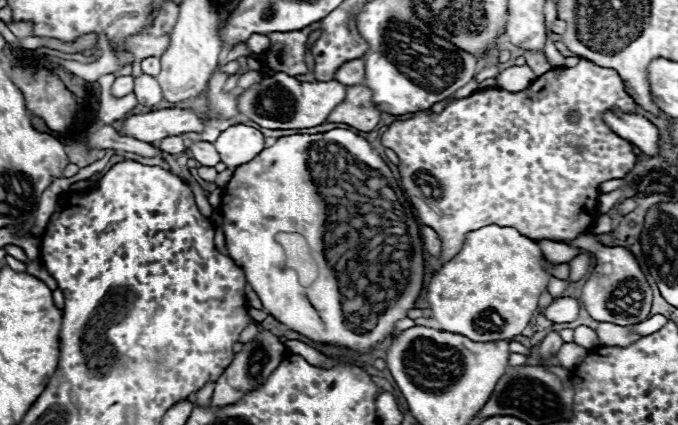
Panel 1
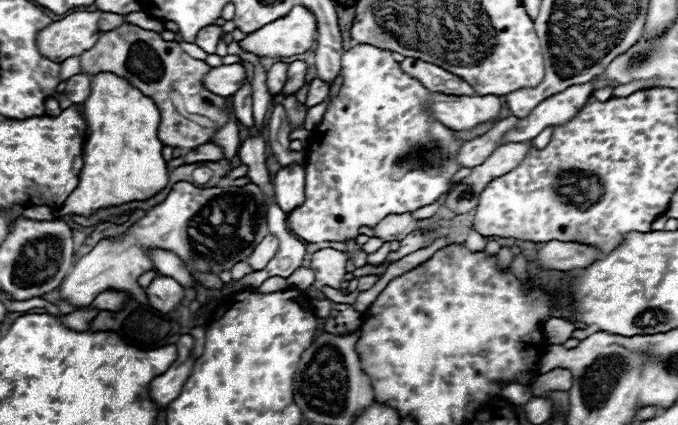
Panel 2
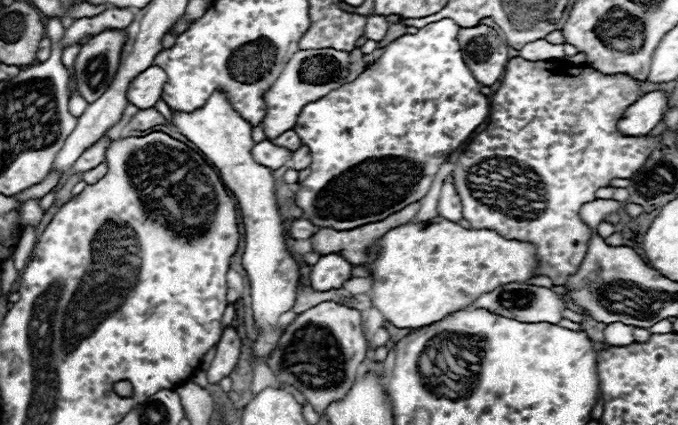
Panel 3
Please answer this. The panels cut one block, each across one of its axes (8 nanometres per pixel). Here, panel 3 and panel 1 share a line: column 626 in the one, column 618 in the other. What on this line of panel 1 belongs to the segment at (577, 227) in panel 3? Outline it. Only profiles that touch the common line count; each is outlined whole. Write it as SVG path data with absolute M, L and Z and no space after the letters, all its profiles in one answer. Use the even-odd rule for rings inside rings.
M580 60L574 68L552 68L522 92L488 88L466 98L450 100L438 114L420 110L408 120L392 122L382 134L382 144L398 154L402 188L422 224L434 228L442 240L440 256L430 260L444 264L454 258L464 244L464 234L488 224L518 228L518 232L532 240L556 242L586 232L598 216L598 186L606 180L626 176L636 164L632 144L602 122L602 114L614 106L622 112L636 112L634 100L626 94L614 70ZM572 110L580 114L580 122L576 124L568 120L568 112Z

